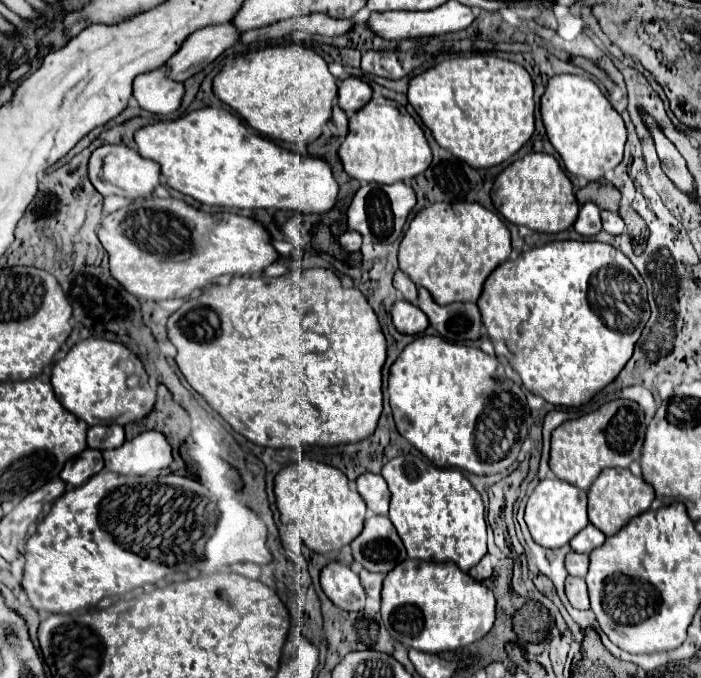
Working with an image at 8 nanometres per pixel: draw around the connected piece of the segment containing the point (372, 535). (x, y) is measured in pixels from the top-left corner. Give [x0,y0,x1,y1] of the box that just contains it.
[351,516,407,574]

